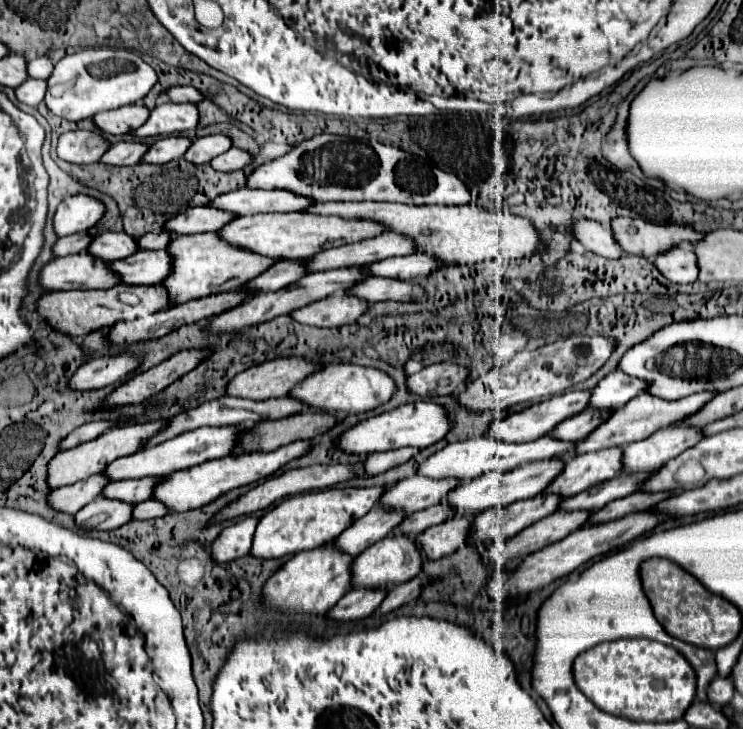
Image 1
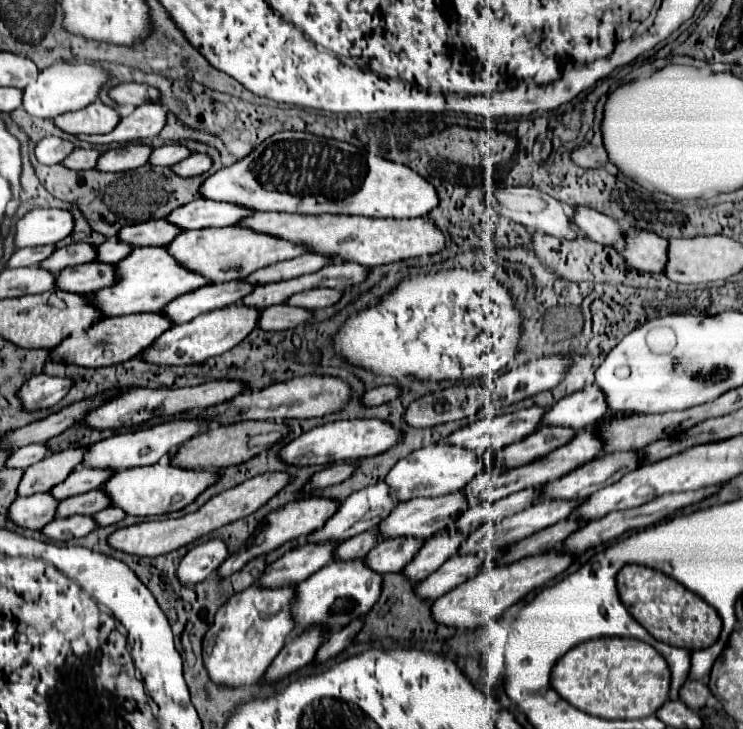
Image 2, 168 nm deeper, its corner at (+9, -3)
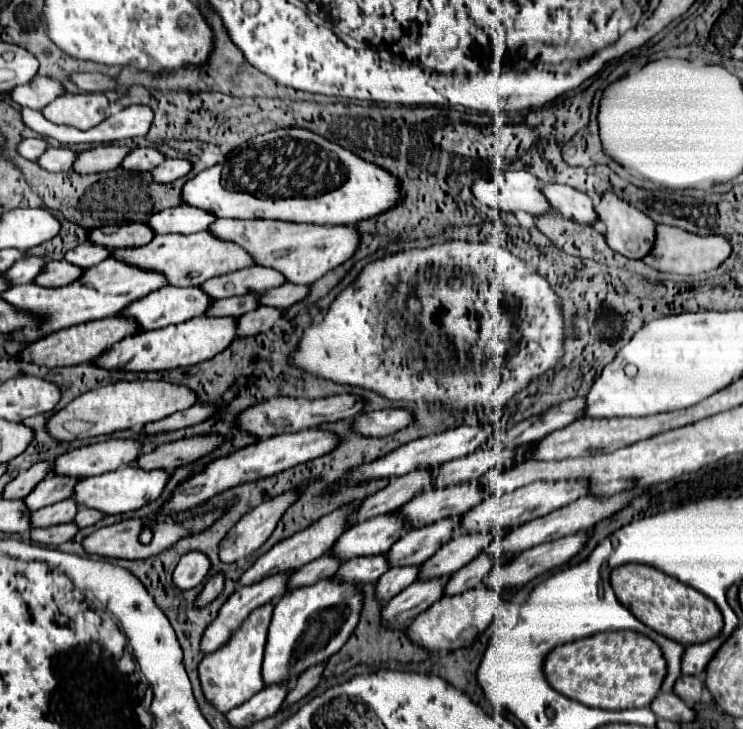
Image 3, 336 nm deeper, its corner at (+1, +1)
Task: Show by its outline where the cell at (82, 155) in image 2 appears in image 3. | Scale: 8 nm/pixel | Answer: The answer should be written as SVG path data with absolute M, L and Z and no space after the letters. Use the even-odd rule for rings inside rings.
M49 148L37 162L41 168L51 170L51 172L65 172L73 168L73 162L77 160L79 152L71 148Z

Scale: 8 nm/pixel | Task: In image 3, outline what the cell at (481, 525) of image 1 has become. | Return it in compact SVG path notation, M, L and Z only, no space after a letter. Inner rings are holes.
M397 566L389 568L377 582L377 598L391 600L401 590L405 590L409 584L413 584L419 578L421 566Z

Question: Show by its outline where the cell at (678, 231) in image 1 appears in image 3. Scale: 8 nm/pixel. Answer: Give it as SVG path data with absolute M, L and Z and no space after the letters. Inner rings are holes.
M543 184L543 190L549 198L549 204L555 210L559 210L559 214L563 214L565 218L587 224L587 226L599 220L593 200L587 194L577 192L575 188L569 188L563 184Z

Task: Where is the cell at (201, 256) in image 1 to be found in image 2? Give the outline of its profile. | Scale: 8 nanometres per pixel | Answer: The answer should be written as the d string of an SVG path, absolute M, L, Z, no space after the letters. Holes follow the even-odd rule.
M131 248L127 258L115 264L117 270L117 284L107 286L105 290L97 290L93 294L87 294L89 302L95 302L97 310L105 316L125 316L135 312L159 312L167 302L175 300L177 296L197 290L209 280L201 278L199 274L193 274L185 270L175 258L171 258L163 248Z

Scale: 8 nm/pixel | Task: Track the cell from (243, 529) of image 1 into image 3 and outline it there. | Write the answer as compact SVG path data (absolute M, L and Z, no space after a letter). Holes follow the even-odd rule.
M187 552L181 556L181 560L173 572L173 582L181 590L191 590L205 580L209 570L211 570L211 562L205 554Z

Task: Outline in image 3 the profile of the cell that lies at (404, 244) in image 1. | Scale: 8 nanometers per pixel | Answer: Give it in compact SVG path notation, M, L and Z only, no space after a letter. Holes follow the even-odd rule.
M251 266L251 268L243 268L243 270L237 270L237 272L231 272L231 274L225 274L225 276L217 276L217 278L211 278L209 282L203 284L203 290L213 298L229 298L229 296L239 296L239 294L247 294L247 292L267 292L267 290L273 290L277 286L283 286L285 282L285 276L279 272L279 270L271 270L267 266Z

